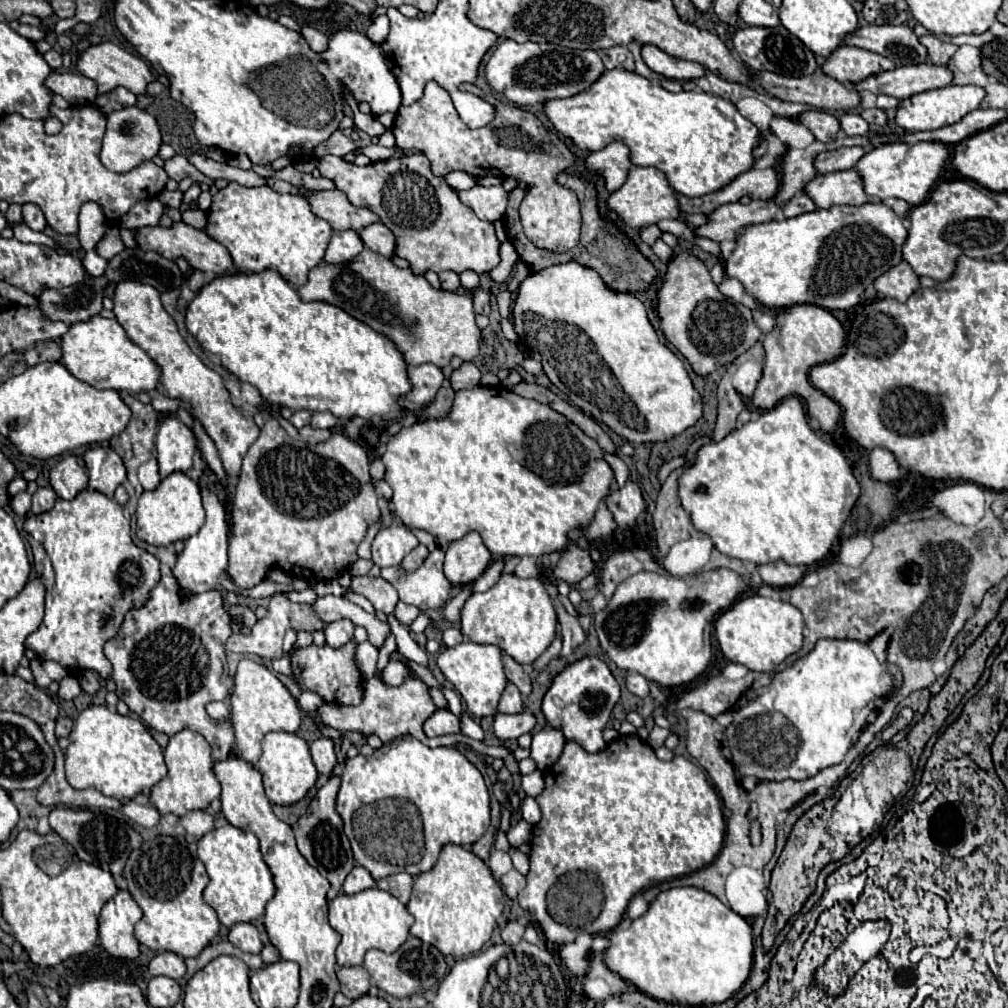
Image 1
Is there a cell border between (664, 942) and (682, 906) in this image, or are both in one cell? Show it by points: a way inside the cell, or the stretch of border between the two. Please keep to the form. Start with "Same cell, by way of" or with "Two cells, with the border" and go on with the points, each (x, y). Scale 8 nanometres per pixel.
Same cell, by way of (677, 940)

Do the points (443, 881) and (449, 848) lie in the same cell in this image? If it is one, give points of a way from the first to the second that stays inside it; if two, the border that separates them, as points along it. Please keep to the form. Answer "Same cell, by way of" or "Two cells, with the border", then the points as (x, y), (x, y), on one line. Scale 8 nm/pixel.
Same cell, by way of (441, 864)

